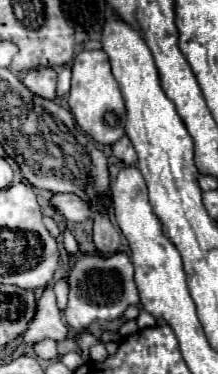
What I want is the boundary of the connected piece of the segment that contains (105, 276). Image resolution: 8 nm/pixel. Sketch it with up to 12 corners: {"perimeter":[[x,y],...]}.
{"perimeter":[[125,252],[79,254],[65,276],[71,328],[143,308]]}

